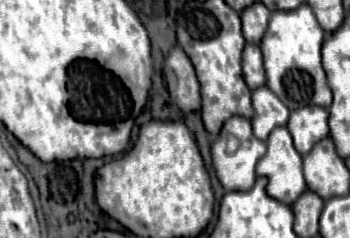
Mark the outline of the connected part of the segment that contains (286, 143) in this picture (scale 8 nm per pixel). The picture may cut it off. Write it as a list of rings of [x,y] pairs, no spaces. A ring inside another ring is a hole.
[[[285,126],[275,128],[275,132],[271,132],[265,144],[267,152],[255,166],[255,172],[257,176],[269,178],[269,196],[291,206],[307,188],[303,178],[301,156],[295,150],[293,138]]]

